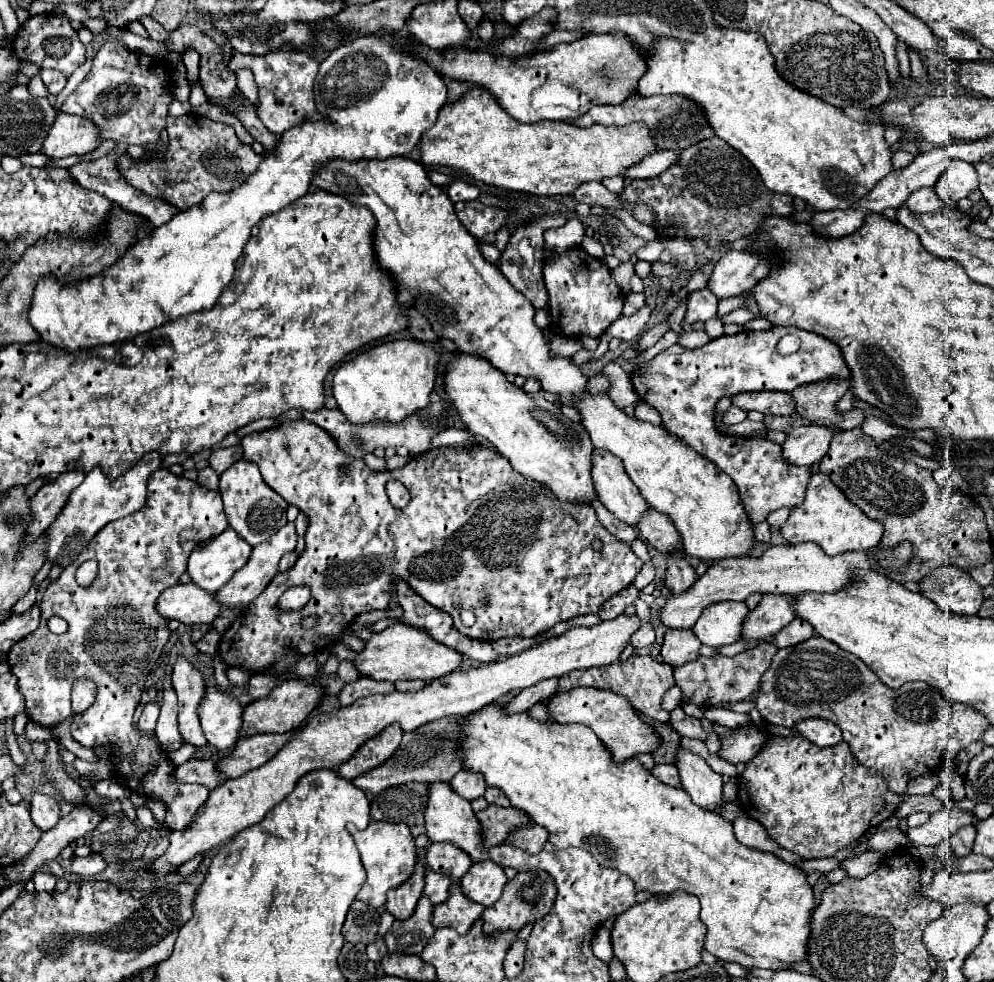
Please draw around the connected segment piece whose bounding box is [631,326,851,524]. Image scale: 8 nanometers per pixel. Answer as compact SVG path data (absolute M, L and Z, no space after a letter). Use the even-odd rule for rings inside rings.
M775 326L765 332L749 332L749 336L741 332L737 336L721 336L711 342L713 344L701 346L699 350L687 350L675 344L663 354L657 354L643 368L635 370L631 380L639 398L659 410L663 426L671 434L709 458L733 480L745 504L745 514L757 524L763 522L771 510L783 506L795 508L803 502L811 468L783 462L781 446L767 438L719 434L713 424L715 404L723 396L735 396L739 392L793 392L799 386L823 380L851 380L849 368L837 344L799 328ZM785 334L801 338L801 348L791 356L779 356L775 350L777 342Z

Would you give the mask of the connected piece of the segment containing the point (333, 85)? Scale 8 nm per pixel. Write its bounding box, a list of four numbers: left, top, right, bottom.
[29,36,447,350]

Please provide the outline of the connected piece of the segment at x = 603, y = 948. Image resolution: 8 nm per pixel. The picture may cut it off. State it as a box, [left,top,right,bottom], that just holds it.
[591,928,613,962]

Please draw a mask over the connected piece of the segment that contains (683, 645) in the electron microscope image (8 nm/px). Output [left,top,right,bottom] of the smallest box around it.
[661,630,699,666]

